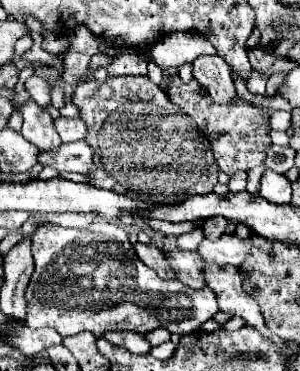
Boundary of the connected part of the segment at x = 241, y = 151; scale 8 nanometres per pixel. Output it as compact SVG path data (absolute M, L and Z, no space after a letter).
M179 76L169 80L167 96L173 104L183 108L195 122L201 124L203 134L209 138L209 142L213 146L215 160L225 174L233 176L239 170L249 172L253 166L257 166L265 160L267 148L271 146L271 138L269 138L271 126L269 126L269 118L263 114L261 106L255 106L241 96L237 96L235 102L217 104L217 102L213 102L211 96L207 96L207 92L201 92L201 84L197 80L191 80L185 84L185 82L181 82Z

